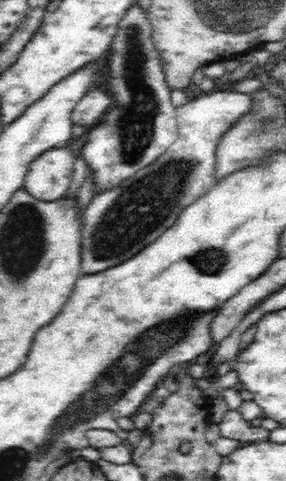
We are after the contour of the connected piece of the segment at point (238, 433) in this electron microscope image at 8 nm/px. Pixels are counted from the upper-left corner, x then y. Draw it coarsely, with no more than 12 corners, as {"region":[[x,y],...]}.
{"region":[[236,410],[218,425],[221,436],[249,444],[265,441],[269,431],[251,425]]}

